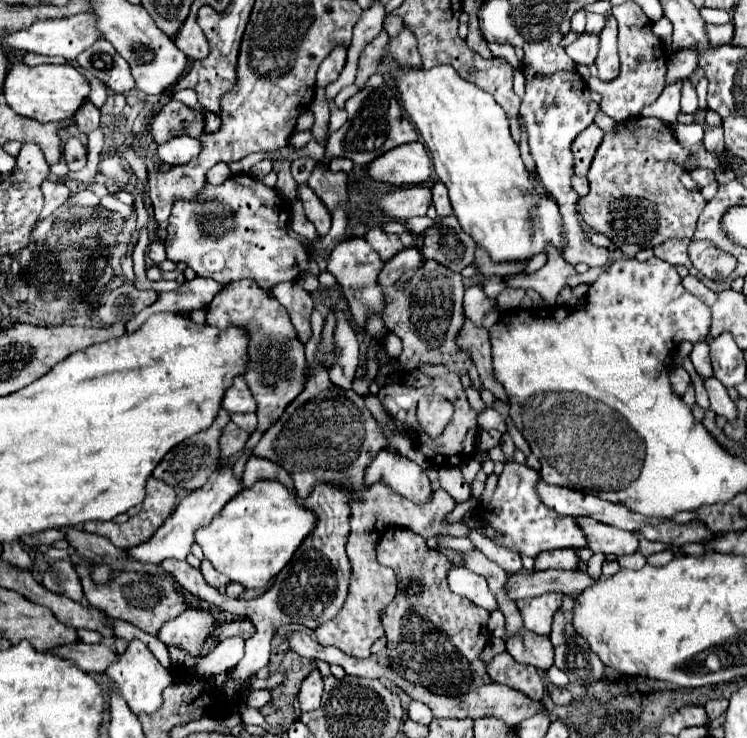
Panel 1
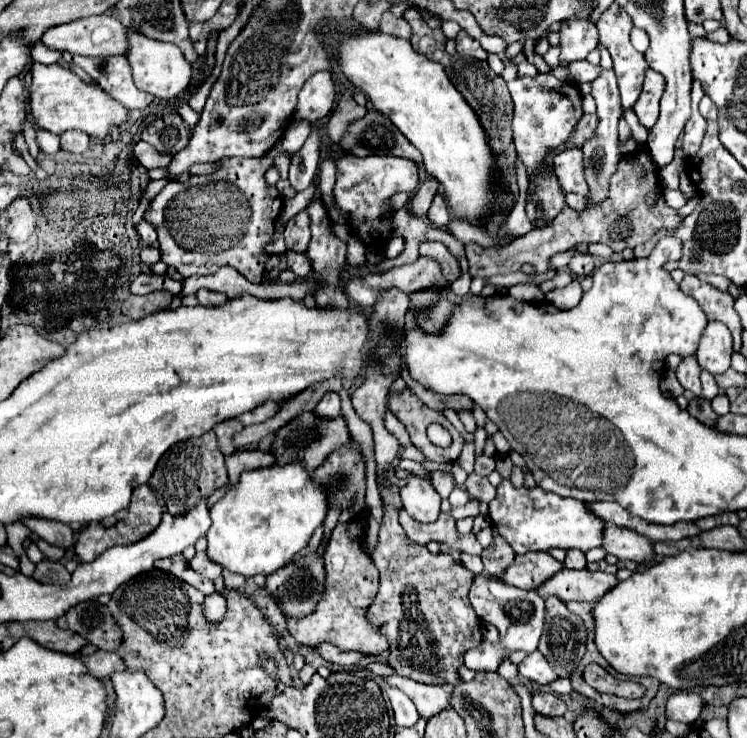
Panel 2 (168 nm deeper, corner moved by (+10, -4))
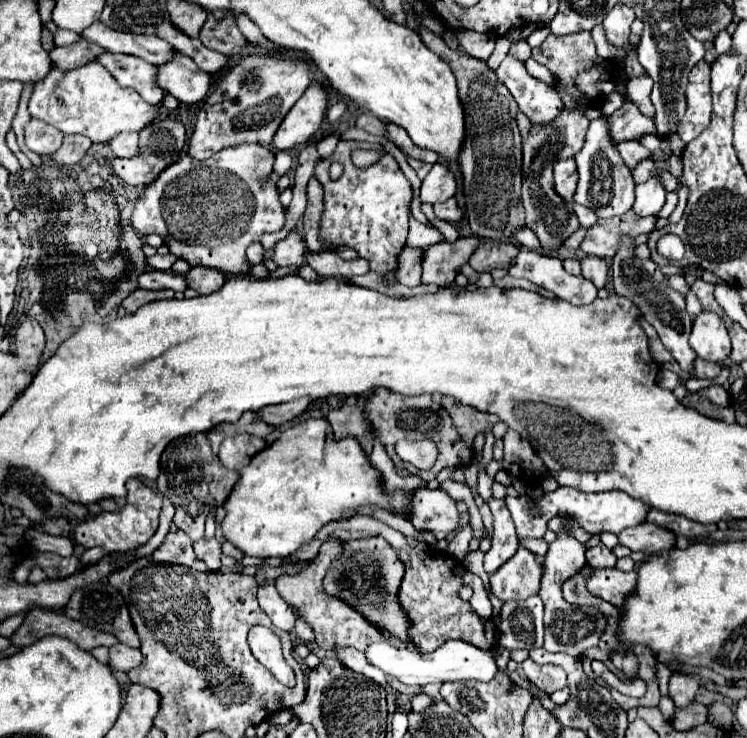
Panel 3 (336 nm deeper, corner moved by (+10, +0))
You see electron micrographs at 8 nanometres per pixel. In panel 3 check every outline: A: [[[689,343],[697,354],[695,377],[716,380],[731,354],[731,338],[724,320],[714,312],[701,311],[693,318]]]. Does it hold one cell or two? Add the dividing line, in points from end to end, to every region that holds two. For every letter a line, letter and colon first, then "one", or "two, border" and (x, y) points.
A: two, border (697, 357), (699, 356), (722, 365)

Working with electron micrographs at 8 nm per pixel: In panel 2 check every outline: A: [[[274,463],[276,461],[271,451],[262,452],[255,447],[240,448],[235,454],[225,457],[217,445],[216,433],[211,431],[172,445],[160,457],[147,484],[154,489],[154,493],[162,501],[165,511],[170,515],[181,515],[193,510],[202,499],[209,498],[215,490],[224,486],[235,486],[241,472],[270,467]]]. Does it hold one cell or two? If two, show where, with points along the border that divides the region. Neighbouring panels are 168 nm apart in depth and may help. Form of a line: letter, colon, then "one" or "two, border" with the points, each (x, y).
A: two, border (225, 457), (224, 465), (229, 484)

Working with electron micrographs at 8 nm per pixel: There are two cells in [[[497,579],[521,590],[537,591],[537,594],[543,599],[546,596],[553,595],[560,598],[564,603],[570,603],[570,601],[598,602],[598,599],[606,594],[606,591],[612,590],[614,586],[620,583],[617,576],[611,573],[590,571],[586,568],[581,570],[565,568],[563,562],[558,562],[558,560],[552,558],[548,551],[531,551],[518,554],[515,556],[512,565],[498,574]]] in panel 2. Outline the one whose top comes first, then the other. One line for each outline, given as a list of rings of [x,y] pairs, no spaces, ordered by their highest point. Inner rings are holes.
[[[531,551],[515,556],[512,565],[498,574],[497,579],[521,590],[537,591],[541,583],[552,578],[562,567],[563,562],[552,558],[548,551]]]
[[[562,567],[562,570],[552,578],[541,583],[537,594],[543,599],[553,595],[564,603],[570,603],[570,601],[594,603],[619,583],[617,576],[611,573],[590,571],[586,568],[572,570]]]

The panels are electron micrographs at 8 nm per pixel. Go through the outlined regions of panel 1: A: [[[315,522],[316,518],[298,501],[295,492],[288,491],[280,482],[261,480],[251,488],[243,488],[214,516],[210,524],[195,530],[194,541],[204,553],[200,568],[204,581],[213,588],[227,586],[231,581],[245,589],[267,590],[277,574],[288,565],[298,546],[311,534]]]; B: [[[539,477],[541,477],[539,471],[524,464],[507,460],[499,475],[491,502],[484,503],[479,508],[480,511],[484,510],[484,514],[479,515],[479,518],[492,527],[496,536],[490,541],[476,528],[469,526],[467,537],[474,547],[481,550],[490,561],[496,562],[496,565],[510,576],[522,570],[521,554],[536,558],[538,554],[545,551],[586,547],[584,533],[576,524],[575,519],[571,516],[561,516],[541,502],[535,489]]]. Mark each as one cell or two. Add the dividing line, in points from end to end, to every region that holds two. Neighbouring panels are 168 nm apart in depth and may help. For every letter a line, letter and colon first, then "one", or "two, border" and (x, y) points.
A: two, border (204, 559), (206, 558), (230, 580)
B: two, border (489, 541), (513, 549), (520, 554)

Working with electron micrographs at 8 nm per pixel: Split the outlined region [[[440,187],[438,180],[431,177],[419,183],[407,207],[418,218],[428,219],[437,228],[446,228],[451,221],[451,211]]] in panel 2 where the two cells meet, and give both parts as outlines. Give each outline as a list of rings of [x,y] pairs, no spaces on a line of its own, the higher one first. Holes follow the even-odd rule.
[[[431,177],[419,183],[419,187],[412,194],[412,198],[407,204],[412,214],[418,216],[418,218],[426,218],[434,197],[441,192],[440,187],[441,184],[438,180]]]
[[[439,192],[438,195],[434,197],[434,201],[432,201],[426,219],[428,219],[433,226],[437,226],[437,228],[446,228],[447,224],[451,221],[450,215],[449,204],[445,196],[442,195],[442,192]]]

